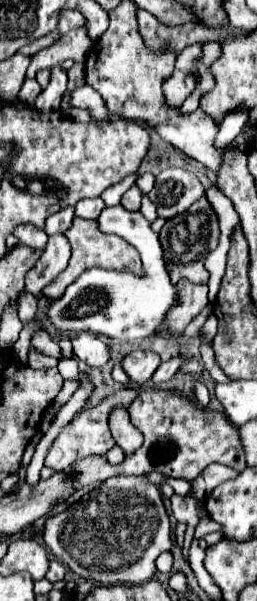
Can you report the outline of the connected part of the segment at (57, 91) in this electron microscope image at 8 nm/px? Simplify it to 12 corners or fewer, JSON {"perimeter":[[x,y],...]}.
{"perimeter":[[52,67],[48,87],[36,97],[42,113],[60,109],[68,83],[60,67]]}

